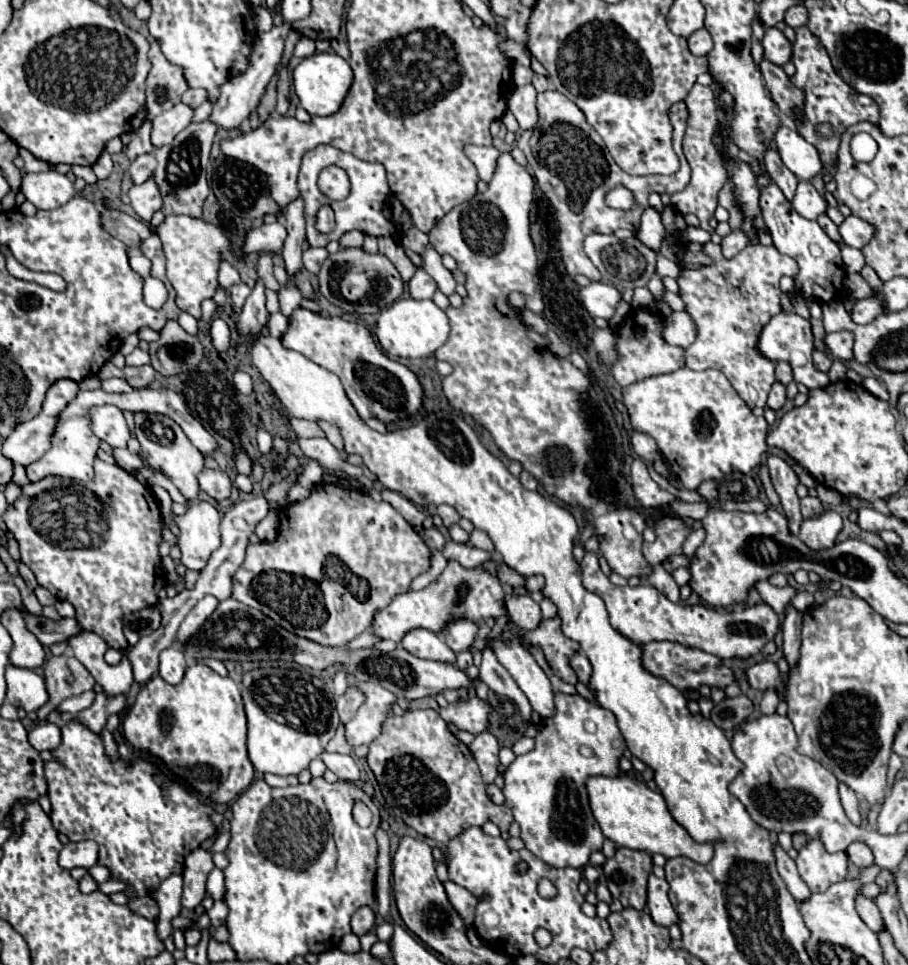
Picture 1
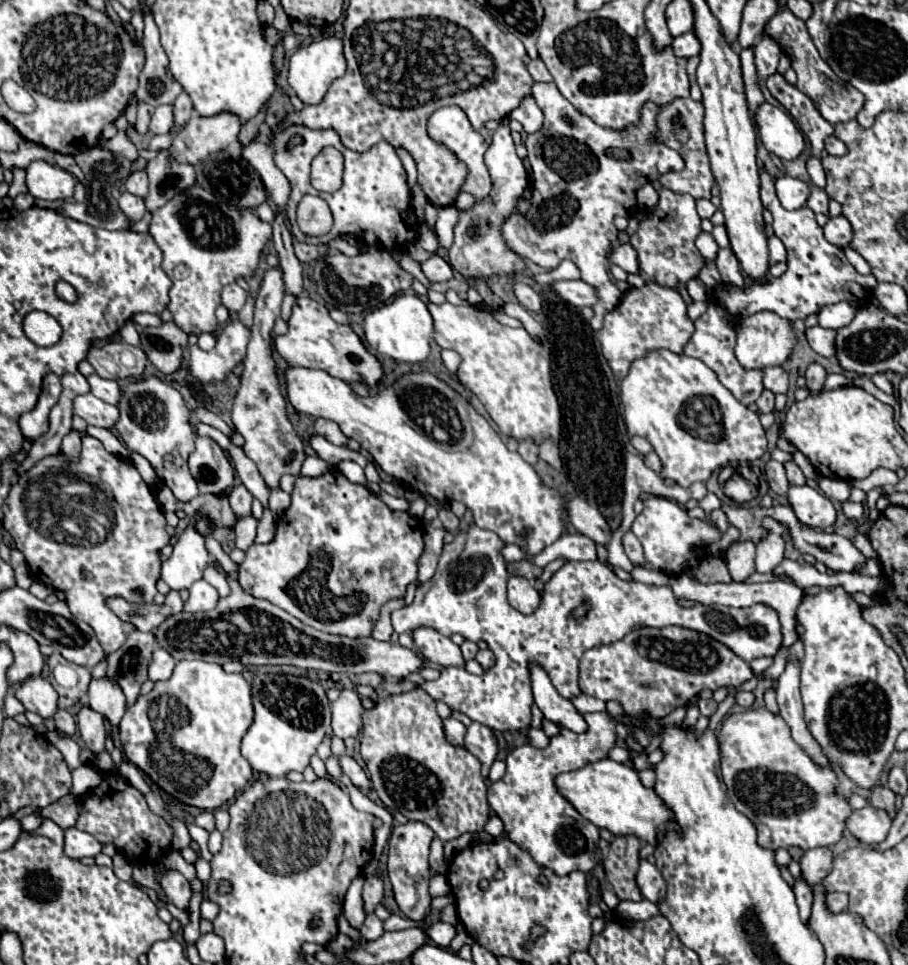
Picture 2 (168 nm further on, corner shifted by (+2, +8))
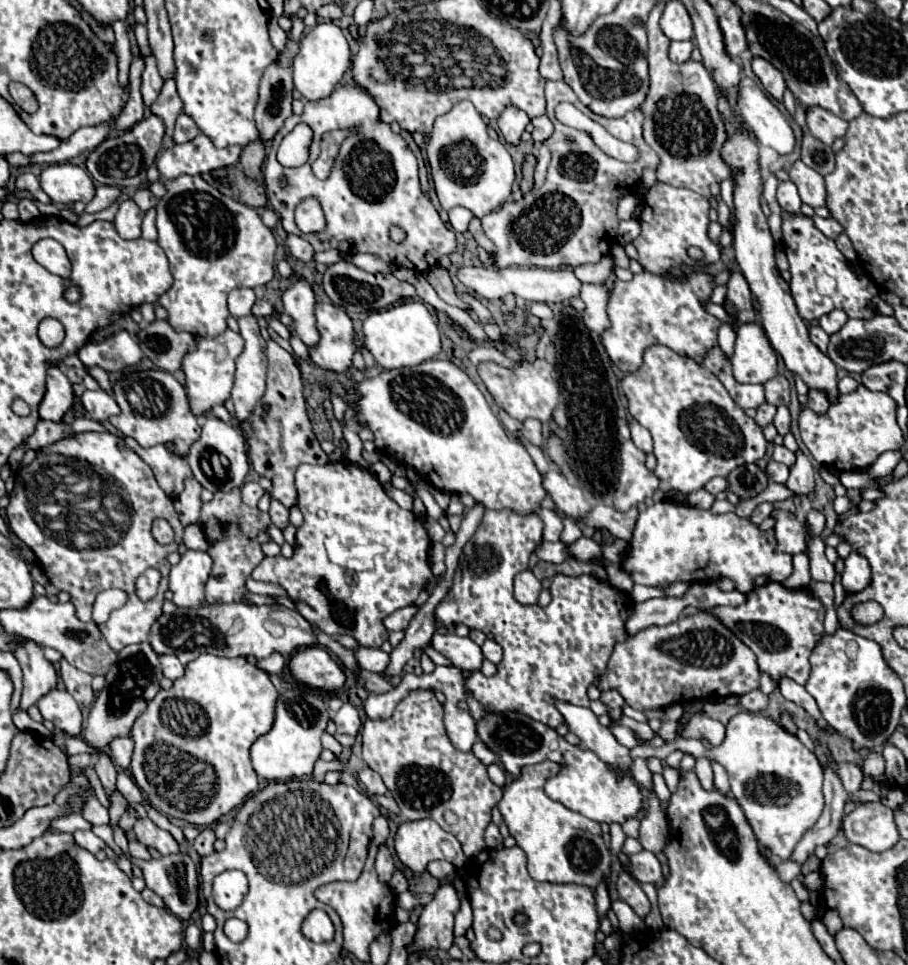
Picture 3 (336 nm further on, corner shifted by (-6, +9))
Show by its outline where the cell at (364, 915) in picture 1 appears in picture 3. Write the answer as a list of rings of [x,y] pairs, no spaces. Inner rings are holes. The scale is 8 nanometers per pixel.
[[[385,845],[379,847],[379,855],[377,855],[377,863],[375,863],[375,871],[377,871],[379,879],[381,879],[385,885],[389,885],[391,875],[393,875],[393,871],[395,871],[395,865],[393,865],[393,857],[391,857],[391,853],[387,851]]]

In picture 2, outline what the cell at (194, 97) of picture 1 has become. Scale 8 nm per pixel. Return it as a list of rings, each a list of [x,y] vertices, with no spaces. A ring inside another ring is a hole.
[[[185,92],[175,100],[173,104],[173,120],[175,120],[175,126],[183,126],[193,114],[193,104],[189,100],[189,96],[185,96]]]

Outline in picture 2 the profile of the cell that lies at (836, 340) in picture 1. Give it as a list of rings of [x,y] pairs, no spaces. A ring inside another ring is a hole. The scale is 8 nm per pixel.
[[[813,326],[813,328],[807,328],[807,342],[809,346],[819,354],[819,356],[835,356],[833,352],[833,340],[835,340],[835,330],[829,330],[829,328],[821,328],[821,326]]]

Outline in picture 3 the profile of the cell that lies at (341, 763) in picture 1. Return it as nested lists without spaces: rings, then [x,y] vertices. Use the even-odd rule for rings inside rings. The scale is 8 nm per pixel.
[[[365,767],[365,769],[359,773],[359,779],[361,779],[361,781],[363,781],[363,785],[367,787],[367,791],[371,791],[371,793],[377,793],[377,795],[381,795],[381,793],[387,793],[387,789],[385,789],[385,783],[383,783],[383,779],[381,779],[381,775],[379,775],[377,771],[373,771],[373,769]]]

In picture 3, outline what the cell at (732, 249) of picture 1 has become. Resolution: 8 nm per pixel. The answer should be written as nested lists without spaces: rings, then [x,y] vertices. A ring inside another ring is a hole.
[[[731,269],[731,277],[727,283],[727,299],[731,303],[735,303],[735,307],[741,311],[737,315],[739,323],[755,321],[755,313],[751,307],[751,291],[749,291],[749,285],[745,283],[745,277],[741,275],[739,269]]]

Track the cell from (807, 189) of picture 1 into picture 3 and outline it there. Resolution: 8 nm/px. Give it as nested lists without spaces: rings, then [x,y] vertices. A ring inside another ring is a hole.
[[[783,181],[777,187],[777,201],[781,205],[781,209],[789,211],[789,213],[799,213],[801,211],[801,197],[797,195],[797,185],[793,181]]]

